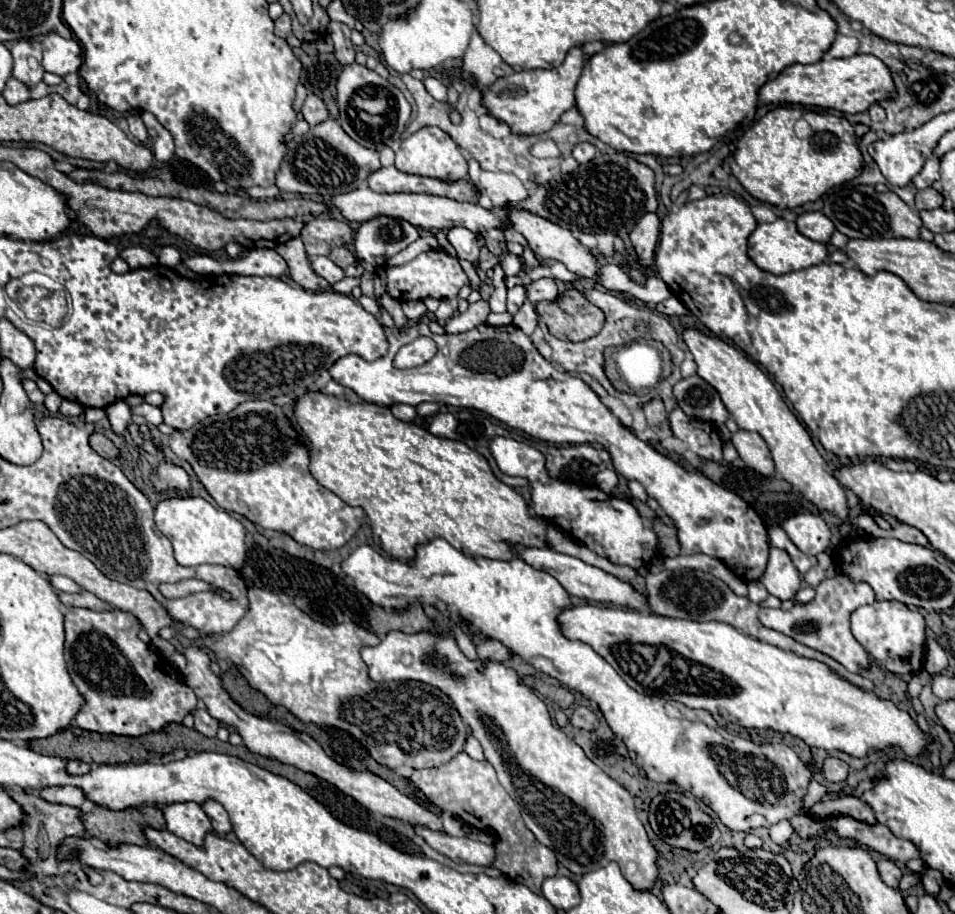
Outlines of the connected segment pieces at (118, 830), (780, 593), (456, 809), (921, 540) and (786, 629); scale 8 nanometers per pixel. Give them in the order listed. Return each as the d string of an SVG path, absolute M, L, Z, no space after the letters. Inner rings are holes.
M96 805L90 813L84 813L82 821L86 831L104 843L136 843L140 847L148 845L148 839L144 835L146 827L166 827L164 813L160 811L160 807L110 811Z
M770 549L770 559L764 575L760 577L760 583L768 589L770 595L778 597L780 601L788 601L800 589L800 573L786 551Z
M462 751L460 755L452 757L448 763L444 763L440 767L416 769L412 773L410 781L438 809L454 813L470 827L492 833L496 837L496 841L494 841L496 859L492 861L490 867L498 869L508 879L526 885L534 893L540 893L542 881L546 877L556 875L556 871L558 871L556 855L548 847L544 847L536 839L536 835L532 835L532 831L528 831L528 827L524 827L524 821L520 819L520 805L498 783L496 771L486 759L476 761L468 753Z
M898 525L898 527L890 529L890 531L884 533L884 535L896 537L896 539L900 539L900 541L904 541L904 543L914 543L914 545L930 547L930 543L928 543L928 539L924 537L924 533L918 531L918 529L914 529L914 527L910 527L910 525Z
M836 575L834 579L824 579L816 587L816 597L810 603L794 605L790 611L762 607L758 613L758 619L764 627L776 629L776 631L796 639L798 643L804 643L820 653L830 655L832 659L842 663L852 673L860 673L862 669L866 669L870 665L870 657L862 649L862 645L854 639L854 635L850 633L850 613L856 607L872 603L872 601L874 601L874 593L866 583L852 583L844 575Z

